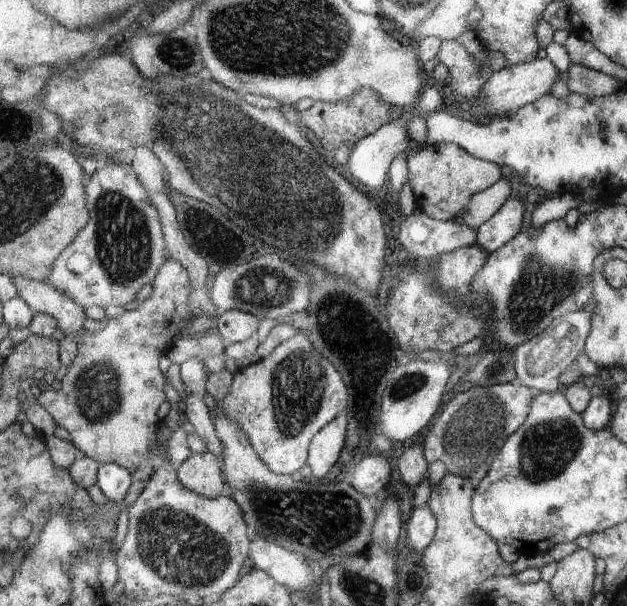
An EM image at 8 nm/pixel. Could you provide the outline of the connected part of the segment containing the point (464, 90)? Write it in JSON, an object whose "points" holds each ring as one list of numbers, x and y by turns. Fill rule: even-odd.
{"points":[[456,40,441,41,436,57,447,69,451,93,468,101,475,101,480,97,480,87,484,86,484,81,491,72,488,67,476,63]]}

